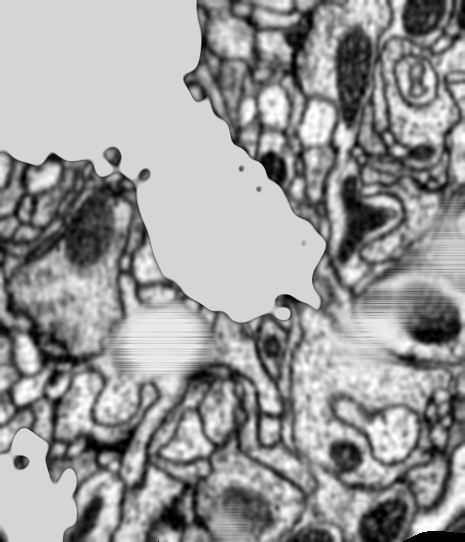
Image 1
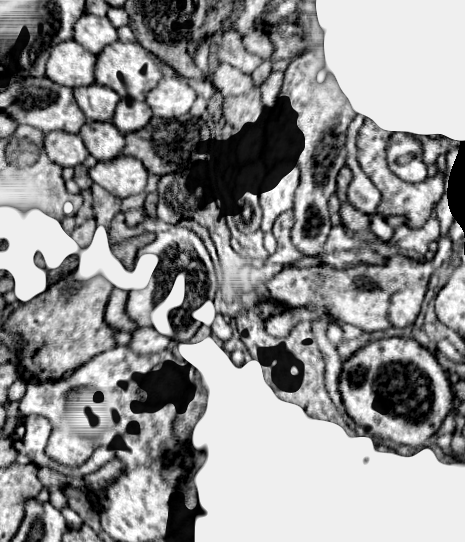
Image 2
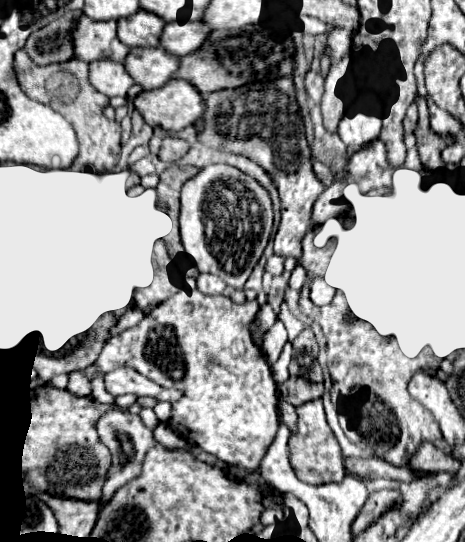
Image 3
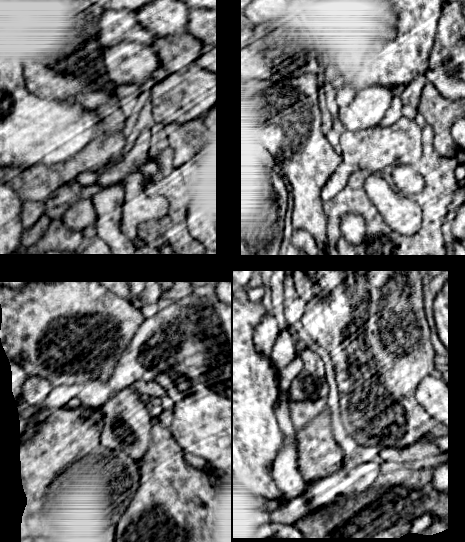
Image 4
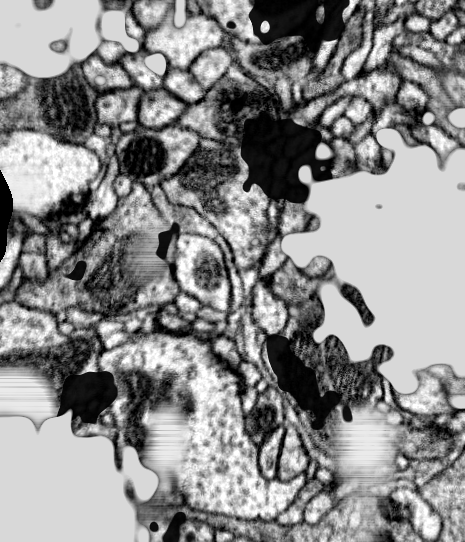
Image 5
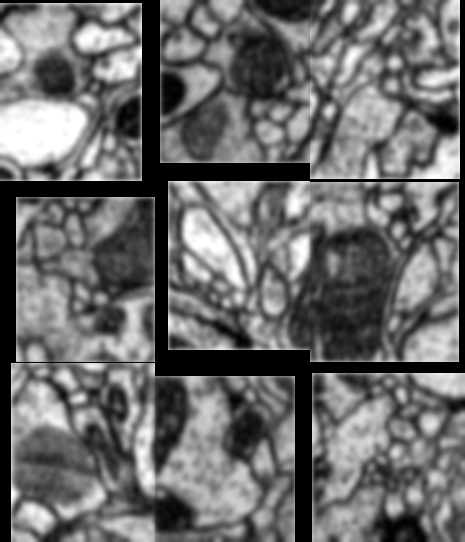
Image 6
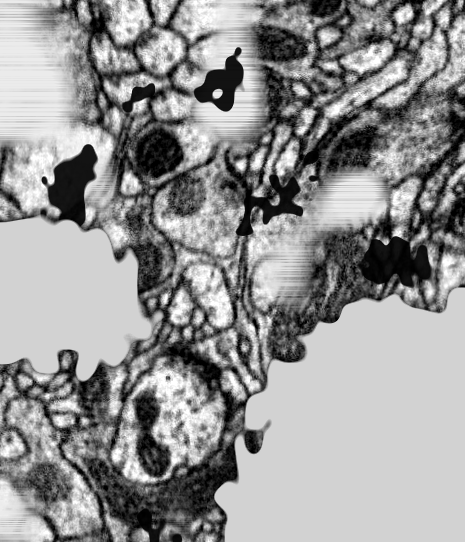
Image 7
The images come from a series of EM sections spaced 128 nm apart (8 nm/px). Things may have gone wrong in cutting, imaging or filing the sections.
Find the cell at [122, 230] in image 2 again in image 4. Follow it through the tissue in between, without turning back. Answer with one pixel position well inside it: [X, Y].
[139, 209]

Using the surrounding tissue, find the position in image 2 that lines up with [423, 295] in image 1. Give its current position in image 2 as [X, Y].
[395, 363]

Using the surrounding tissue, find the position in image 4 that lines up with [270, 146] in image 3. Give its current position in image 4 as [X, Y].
[284, 127]

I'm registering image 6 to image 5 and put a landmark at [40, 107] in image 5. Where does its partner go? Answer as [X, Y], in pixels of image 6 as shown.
[21, 78]

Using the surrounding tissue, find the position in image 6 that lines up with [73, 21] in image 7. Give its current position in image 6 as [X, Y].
[58, 11]

